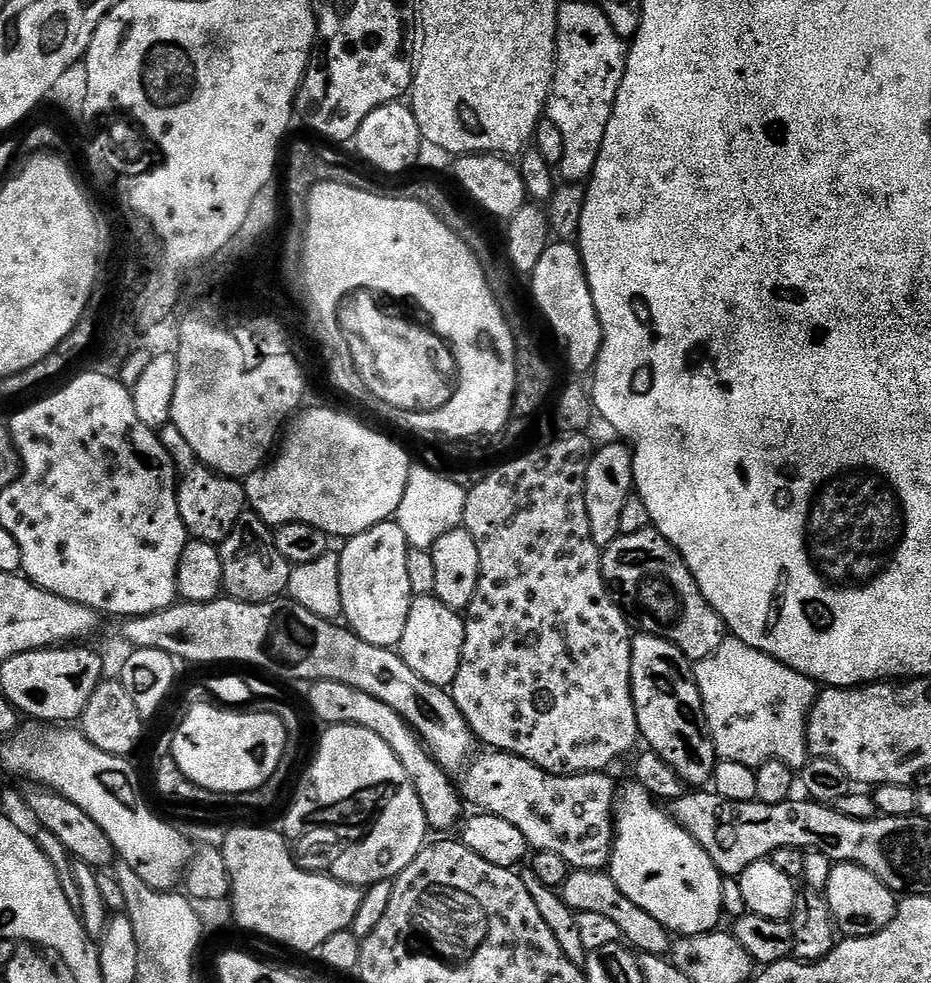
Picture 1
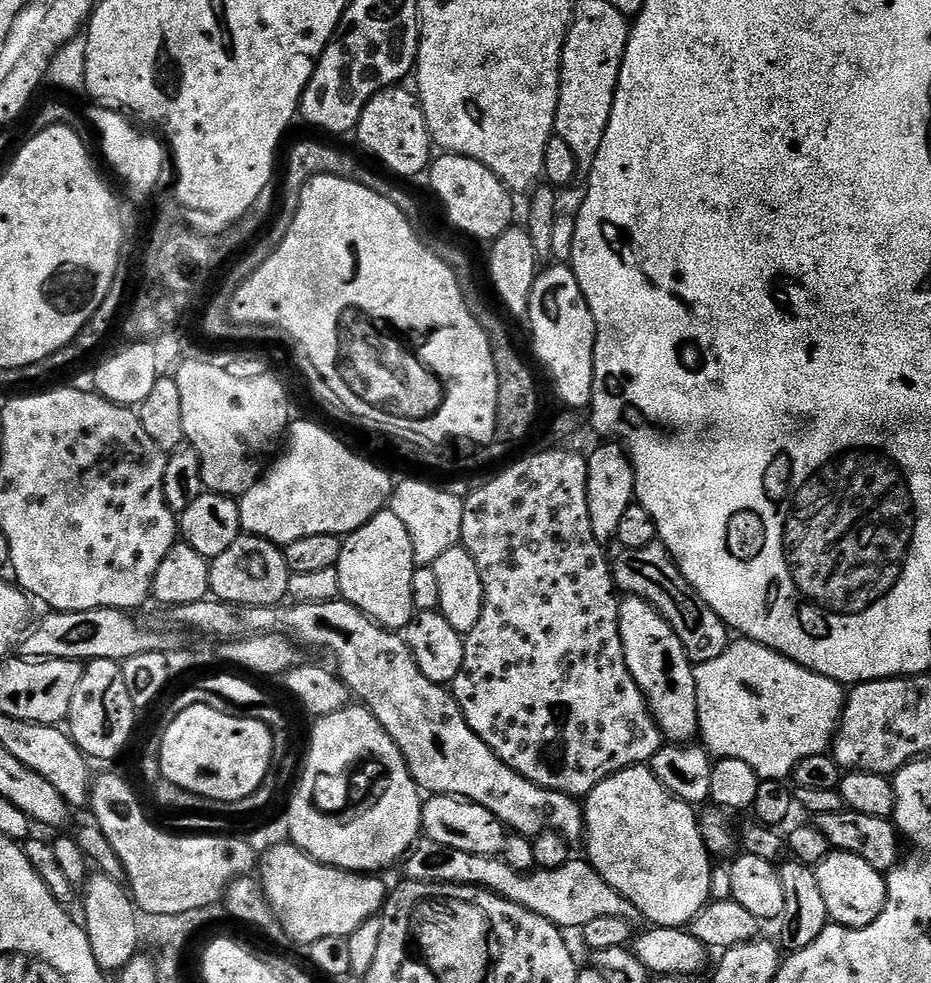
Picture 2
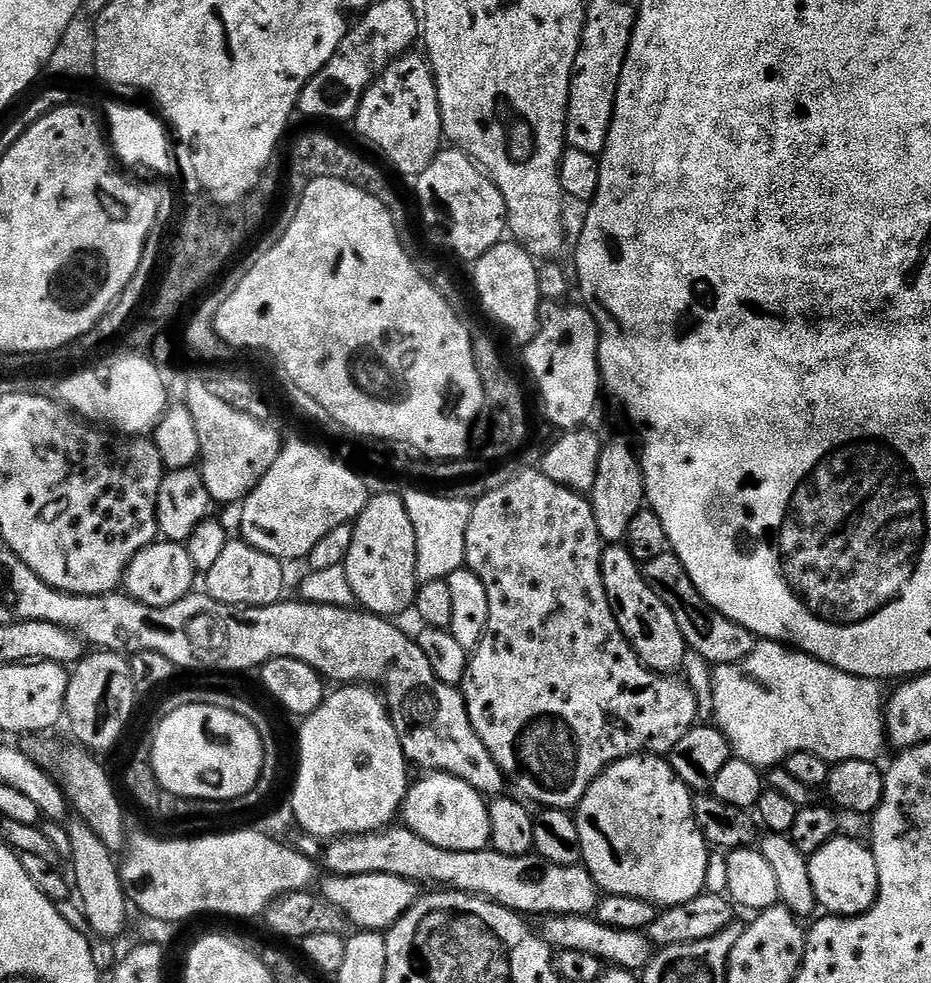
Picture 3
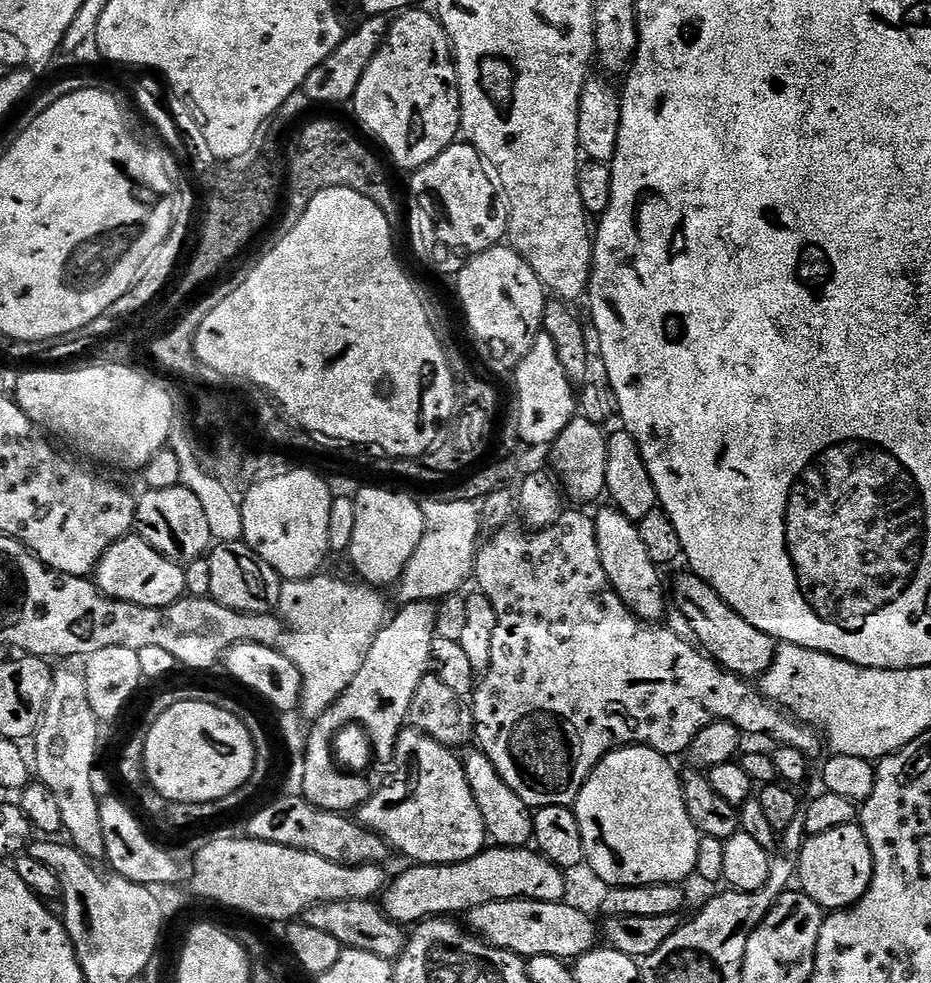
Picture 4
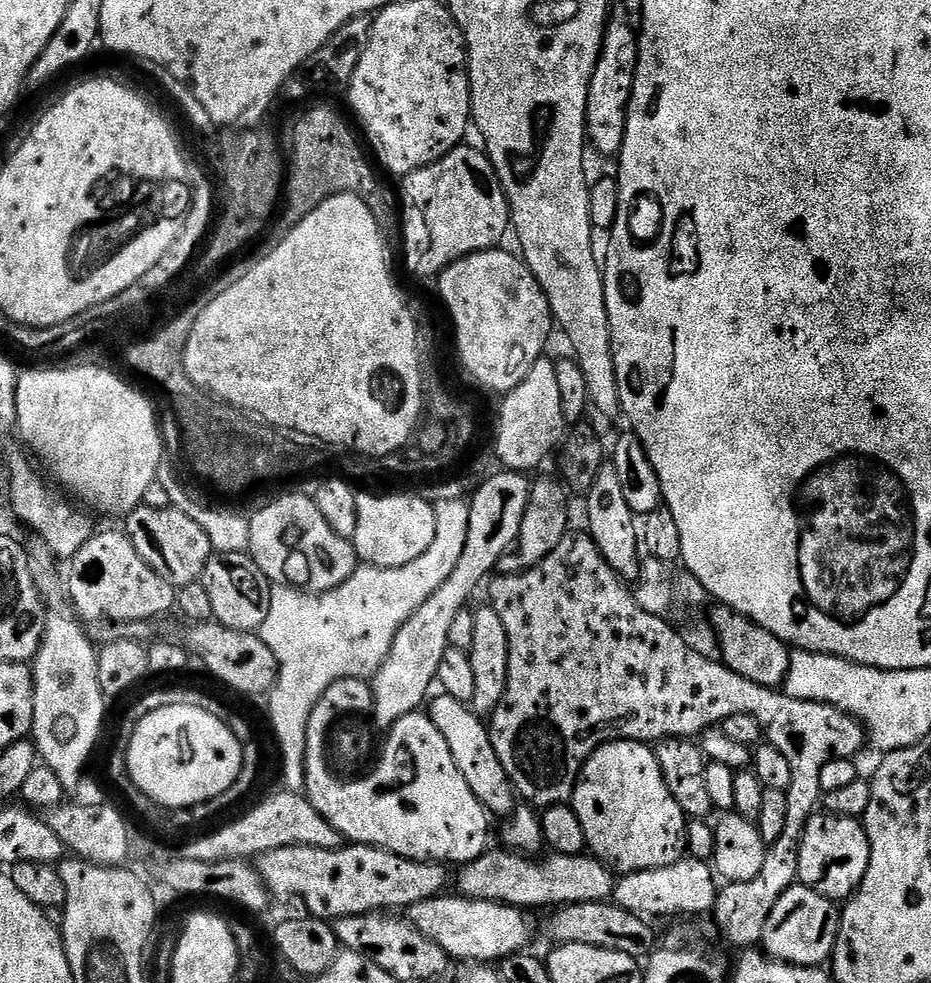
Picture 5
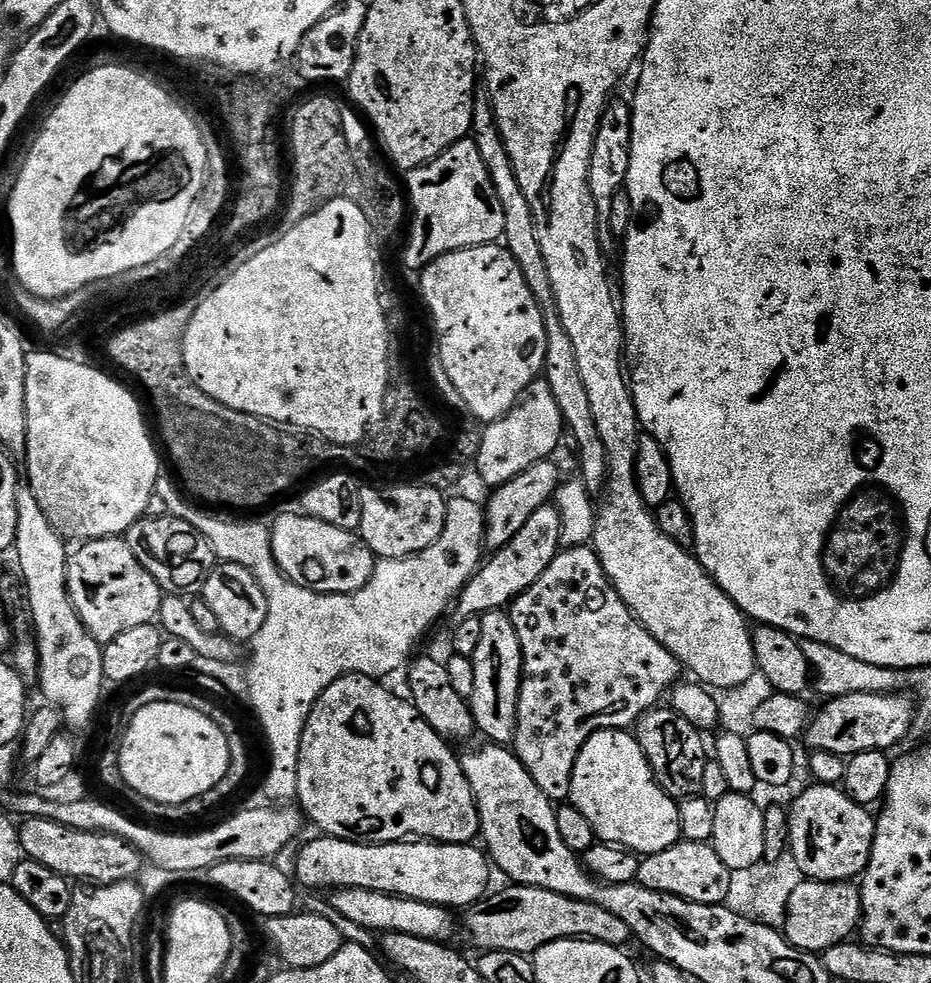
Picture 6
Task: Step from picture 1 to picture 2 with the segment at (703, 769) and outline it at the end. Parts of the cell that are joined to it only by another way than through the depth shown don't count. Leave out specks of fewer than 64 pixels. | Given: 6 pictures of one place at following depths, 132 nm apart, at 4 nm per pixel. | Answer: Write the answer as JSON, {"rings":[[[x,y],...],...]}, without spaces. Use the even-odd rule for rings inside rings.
{"rings":[[[625,595],[620,600],[620,637],[626,654],[626,666],[648,699],[648,708],[660,731],[669,741],[687,745],[697,739],[698,698],[693,661],[682,646],[678,634],[666,618],[650,602],[637,596]]]}

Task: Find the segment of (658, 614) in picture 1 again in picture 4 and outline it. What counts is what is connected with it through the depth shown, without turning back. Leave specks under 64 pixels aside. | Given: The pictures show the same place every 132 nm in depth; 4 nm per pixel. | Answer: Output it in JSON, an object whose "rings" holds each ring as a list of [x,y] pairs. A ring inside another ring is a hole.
{"rings":[[[684,570],[670,584],[670,600],[692,627],[691,635],[698,641],[699,647],[720,667],[735,672],[741,678],[759,678],[766,670],[770,670],[776,657],[777,641],[770,634],[758,630],[758,626],[750,626],[750,622],[735,612],[702,577]]]}

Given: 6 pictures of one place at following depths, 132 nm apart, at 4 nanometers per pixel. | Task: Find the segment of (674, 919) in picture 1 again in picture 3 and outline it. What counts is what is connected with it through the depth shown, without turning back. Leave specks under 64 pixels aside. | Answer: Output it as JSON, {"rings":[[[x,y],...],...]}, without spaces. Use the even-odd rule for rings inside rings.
{"rings":[[[660,754],[627,756],[608,767],[591,784],[575,809],[574,819],[578,838],[582,838],[583,867],[592,875],[601,893],[642,898],[663,910],[690,902],[705,891],[710,845],[696,824],[693,799],[693,793],[676,777],[671,764]]]}

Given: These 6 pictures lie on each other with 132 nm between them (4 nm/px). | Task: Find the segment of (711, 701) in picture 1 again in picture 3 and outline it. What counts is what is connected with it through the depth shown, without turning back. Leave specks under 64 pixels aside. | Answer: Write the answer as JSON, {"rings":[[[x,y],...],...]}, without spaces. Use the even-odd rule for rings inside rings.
{"rings":[[[760,640],[750,655],[742,662],[733,664],[717,664],[712,676],[712,712],[716,715],[714,720],[715,727],[719,728],[720,733],[728,739],[731,745],[735,759],[750,762],[754,767],[761,770],[771,770],[777,766],[783,765],[789,756],[799,752],[809,752],[818,754],[818,758],[827,760],[829,765],[835,766],[841,764],[843,760],[870,760],[879,761],[880,755],[886,748],[886,692],[883,692],[881,681],[867,680],[854,674],[846,674],[826,662],[822,662],[813,656],[807,656],[806,653],[799,651],[789,645],[780,644],[777,640]]]}

